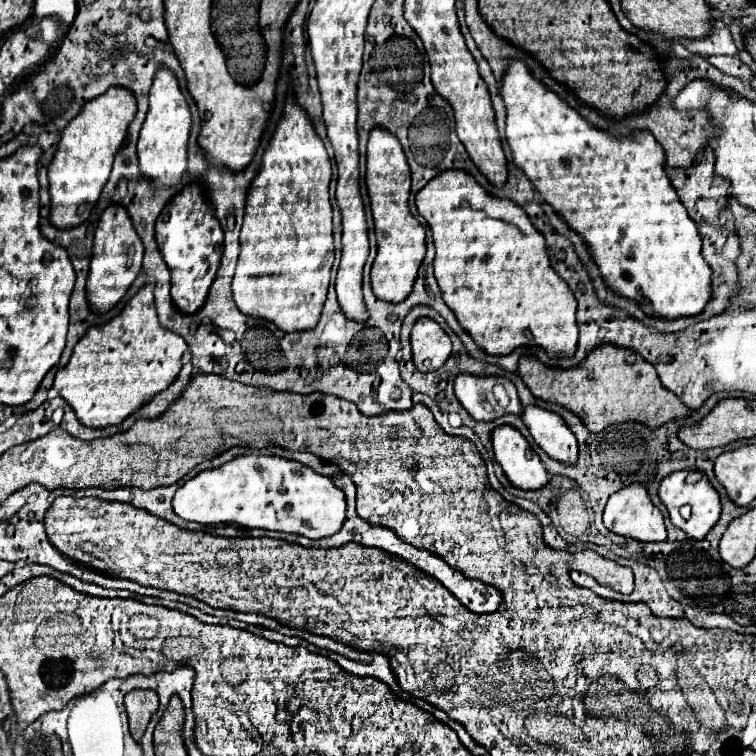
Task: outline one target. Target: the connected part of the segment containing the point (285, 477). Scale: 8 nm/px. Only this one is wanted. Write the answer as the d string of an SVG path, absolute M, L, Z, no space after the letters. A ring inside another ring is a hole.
M237 456L221 468L208 469L187 480L173 498L177 516L199 524L239 524L293 532L305 538L337 534L345 522L345 494L331 478L321 476L299 462L277 456ZM293 470L301 470L295 474Z

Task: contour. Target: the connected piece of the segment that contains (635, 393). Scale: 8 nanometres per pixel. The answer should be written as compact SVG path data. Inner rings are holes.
M613 344L595 348L587 360L569 370L547 368L537 358L525 356L519 360L519 376L535 394L535 398L555 402L571 410L581 418L585 428L591 432L601 432L609 424L621 422L641 422L649 428L665 426L671 420L687 418L691 410L667 388L661 386L653 364L645 362L639 354L635 362L627 362L627 356L633 350L623 350Z

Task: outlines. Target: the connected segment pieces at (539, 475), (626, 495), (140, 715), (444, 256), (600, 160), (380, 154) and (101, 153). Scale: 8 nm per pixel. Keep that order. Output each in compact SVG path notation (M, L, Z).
M499 426L493 432L493 450L495 460L515 488L541 490L549 482L539 456L513 426Z
M641 484L627 486L613 494L605 506L603 522L613 534L639 542L667 540L663 514L655 510L647 490Z
M131 690L125 694L125 710L129 716L129 730L133 738L141 740L141 726L147 726L151 716L157 712L159 698L155 690Z
M447 170L415 196L419 214L427 220L435 240L435 278L445 304L455 312L461 328L487 354L507 356L517 348L543 348L553 358L573 358L577 350L577 302L567 282L549 264L545 238L531 224L525 210L511 200L487 194L471 174Z
M519 60L511 62L505 72L501 96L507 108L507 138L513 150L513 162L567 226L583 236L605 286L613 294L637 302L641 310L653 318L673 320L701 314L711 300L711 268L701 256L697 224L681 206L663 168L665 154L653 136L643 130L619 140L593 128L557 94L545 90Z
M375 128L367 144L367 190L371 198L371 210L377 232L377 258L371 268L371 286L379 300L403 302L417 280L419 266L425 258L425 228L409 212L407 200L411 192L411 172L405 152L399 140L383 130Z
M109 88L105 94L87 102L81 108L81 114L77 114L77 118L69 122L65 134L61 134L61 142L57 142L57 154L49 164L51 224L65 230L69 226L79 226L89 218L111 174L113 158L125 138L127 126L131 124L135 114L137 114L137 102L129 90Z

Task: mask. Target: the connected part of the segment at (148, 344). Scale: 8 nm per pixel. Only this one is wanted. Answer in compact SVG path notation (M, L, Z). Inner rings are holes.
M149 282L127 302L127 306L117 318L107 322L105 326L93 326L87 330L87 334L77 342L69 364L57 372L53 388L61 398L69 402L69 406L75 410L83 426L89 428L117 426L177 380L183 368L181 360L185 356L189 356L187 342L179 334L165 330L157 320L153 306L153 284Z

